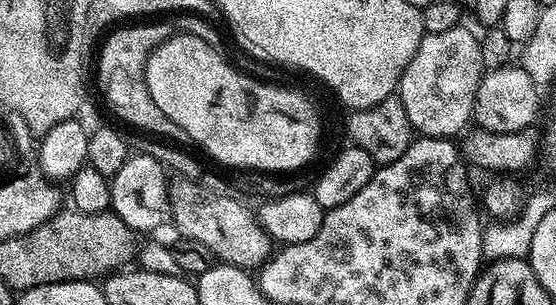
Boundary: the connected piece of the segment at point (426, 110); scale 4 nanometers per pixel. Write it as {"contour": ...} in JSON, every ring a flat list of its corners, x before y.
{"contour":[[466,26,423,35,420,46,416,46,416,54,412,54,412,62,404,66,404,74,398,79,396,89,411,129,419,137,454,138,457,132,465,130,466,123,471,123,484,75,481,50,479,37,474,37]]}

